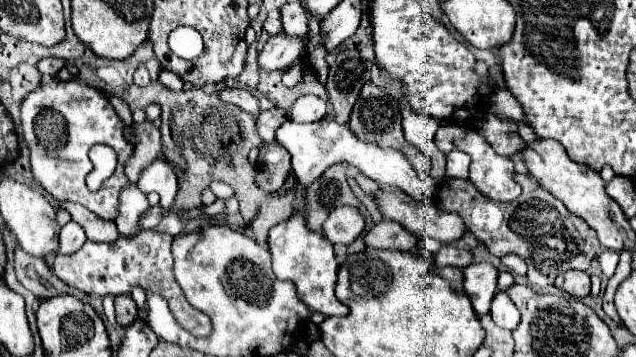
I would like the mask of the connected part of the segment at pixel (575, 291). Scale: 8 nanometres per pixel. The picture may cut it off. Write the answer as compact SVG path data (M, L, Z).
M567 271L567 273L561 273L557 279L555 279L555 287L573 295L573 297L587 297L591 293L591 283L589 283L589 275L583 273L583 271Z

